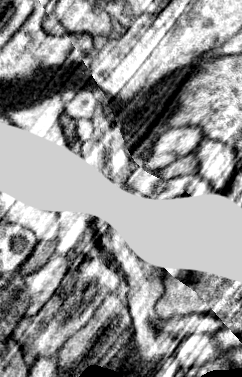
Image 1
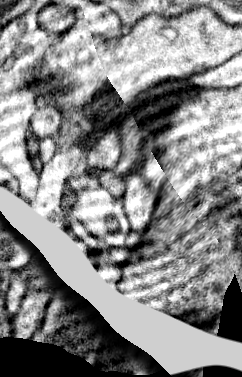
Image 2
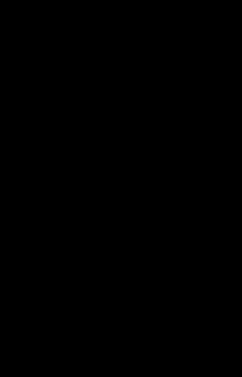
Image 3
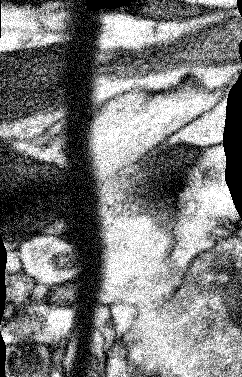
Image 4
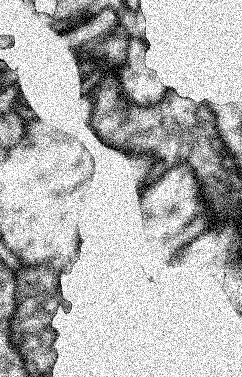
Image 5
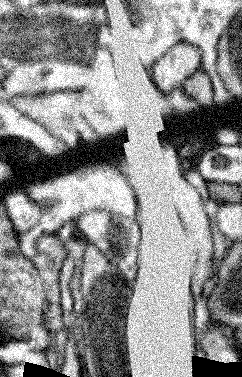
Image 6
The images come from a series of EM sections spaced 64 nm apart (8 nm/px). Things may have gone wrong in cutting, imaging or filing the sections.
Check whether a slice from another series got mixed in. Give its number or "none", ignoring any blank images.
5

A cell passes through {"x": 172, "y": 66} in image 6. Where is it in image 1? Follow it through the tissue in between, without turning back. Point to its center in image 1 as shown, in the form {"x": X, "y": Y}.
{"x": 77, "y": 17}

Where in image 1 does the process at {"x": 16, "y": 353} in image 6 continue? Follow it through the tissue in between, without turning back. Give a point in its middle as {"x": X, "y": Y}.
{"x": 197, "y": 350}

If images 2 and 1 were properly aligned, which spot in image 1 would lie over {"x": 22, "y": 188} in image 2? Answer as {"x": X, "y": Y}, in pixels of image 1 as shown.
{"x": 40, "y": 236}

